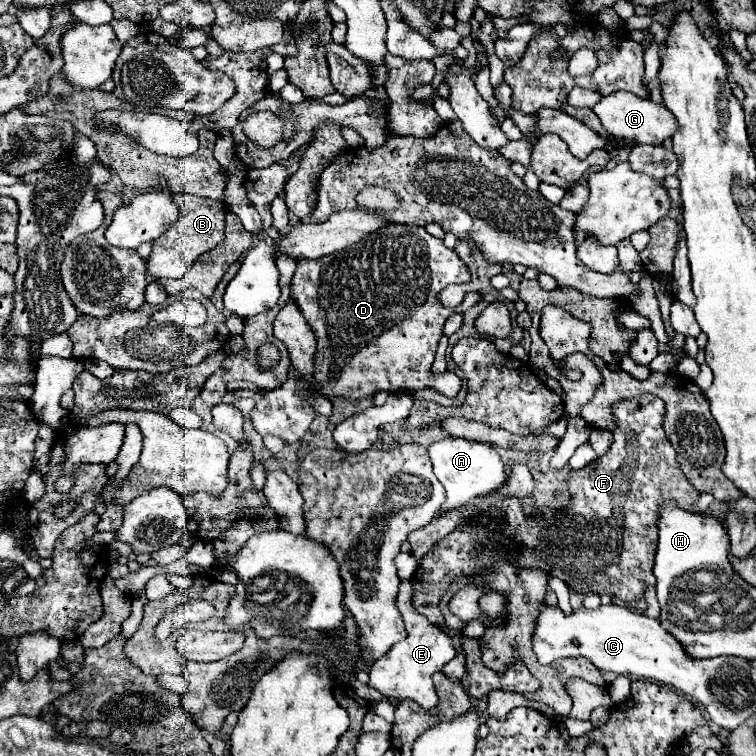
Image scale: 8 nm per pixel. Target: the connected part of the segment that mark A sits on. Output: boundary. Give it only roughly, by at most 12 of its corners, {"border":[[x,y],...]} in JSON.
{"border":[[466,438],[432,442],[444,516],[508,482],[496,448]]}

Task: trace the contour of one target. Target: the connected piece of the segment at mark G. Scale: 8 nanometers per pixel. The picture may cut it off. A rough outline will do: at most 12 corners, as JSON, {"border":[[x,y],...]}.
{"border":[[612,92],[594,106],[610,136],[662,144],[676,130],[664,104]]}

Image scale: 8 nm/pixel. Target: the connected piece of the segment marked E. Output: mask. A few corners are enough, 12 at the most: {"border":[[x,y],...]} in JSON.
{"border":[[396,606],[408,638],[372,662],[368,686],[432,712],[432,674],[456,656],[452,638],[412,606]]}

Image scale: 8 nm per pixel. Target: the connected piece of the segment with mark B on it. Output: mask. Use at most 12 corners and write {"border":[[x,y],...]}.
{"border":[[176,194],[148,272],[180,278],[224,240],[224,204]]}

